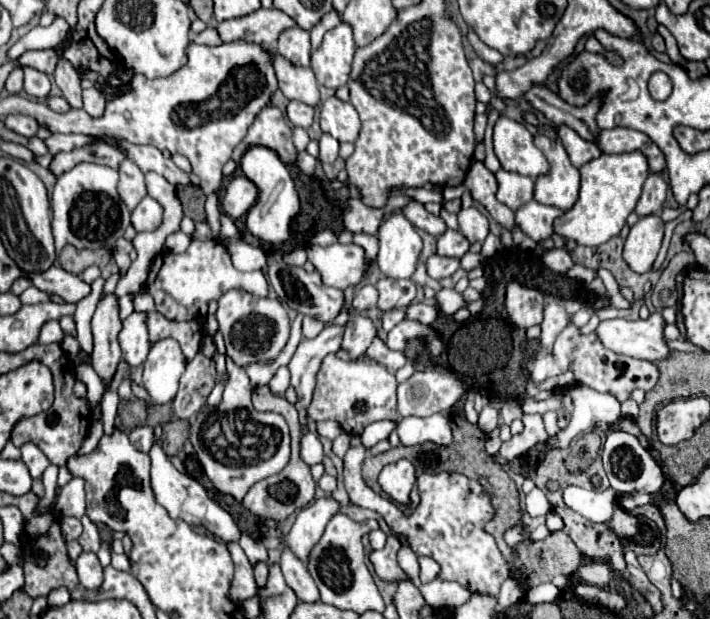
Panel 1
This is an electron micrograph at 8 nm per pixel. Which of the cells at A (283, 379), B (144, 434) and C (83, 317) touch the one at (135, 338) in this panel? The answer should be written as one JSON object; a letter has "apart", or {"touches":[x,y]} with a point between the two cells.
{"A":"apart","B":"apart","C":"apart"}

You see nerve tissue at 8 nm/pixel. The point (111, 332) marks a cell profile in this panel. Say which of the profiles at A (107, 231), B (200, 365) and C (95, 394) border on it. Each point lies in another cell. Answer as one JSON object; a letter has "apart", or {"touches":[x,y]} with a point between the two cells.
{"A":"apart","B":"apart","C":{"touches":[96,372]}}

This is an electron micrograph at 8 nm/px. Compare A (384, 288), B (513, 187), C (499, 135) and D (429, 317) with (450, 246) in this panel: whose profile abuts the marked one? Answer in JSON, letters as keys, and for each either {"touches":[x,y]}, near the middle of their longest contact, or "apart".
{"A":"apart","B":"apart","C":"apart","D":"apart"}

